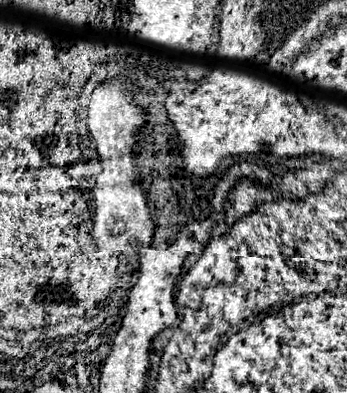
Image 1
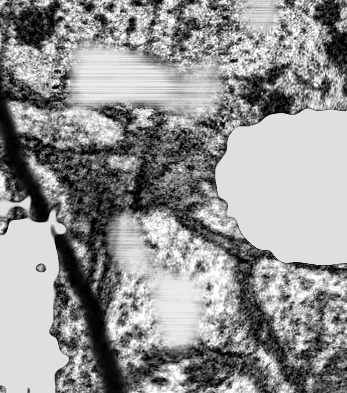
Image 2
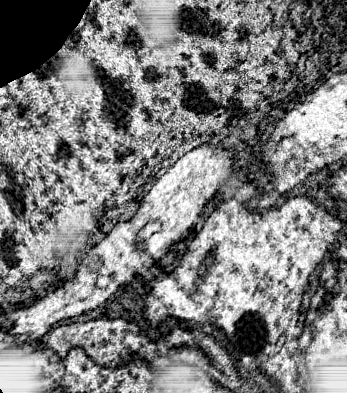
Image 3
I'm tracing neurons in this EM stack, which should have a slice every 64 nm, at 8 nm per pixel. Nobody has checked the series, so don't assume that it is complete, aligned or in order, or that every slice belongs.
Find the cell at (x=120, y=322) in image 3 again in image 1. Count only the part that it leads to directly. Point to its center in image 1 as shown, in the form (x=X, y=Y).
(x=219, y=261)

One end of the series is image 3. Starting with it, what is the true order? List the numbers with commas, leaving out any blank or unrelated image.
3, 1, 2

